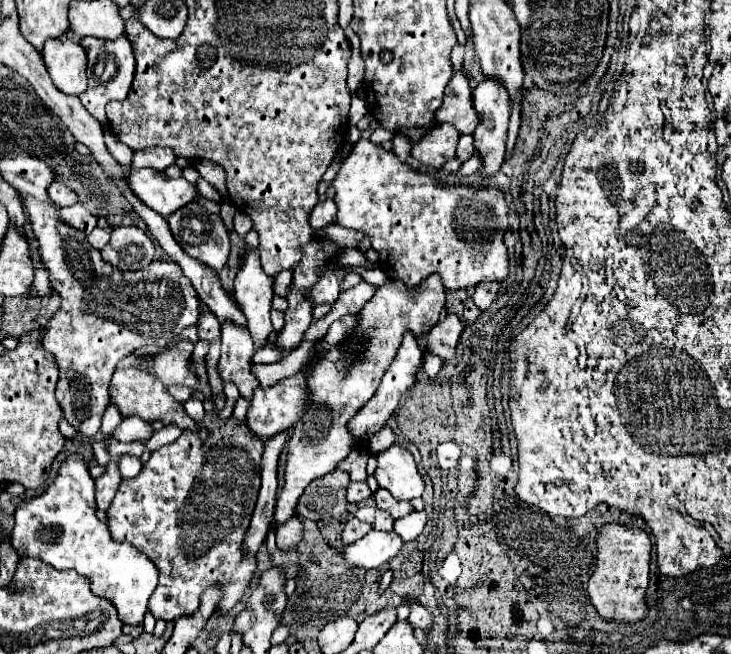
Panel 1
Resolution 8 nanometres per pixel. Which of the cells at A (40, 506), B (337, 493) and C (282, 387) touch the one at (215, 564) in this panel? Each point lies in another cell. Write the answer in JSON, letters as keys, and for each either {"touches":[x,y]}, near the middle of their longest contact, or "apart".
{"A":{"touches":[143,554]},"B":"apart","C":{"touches":[252,432]}}

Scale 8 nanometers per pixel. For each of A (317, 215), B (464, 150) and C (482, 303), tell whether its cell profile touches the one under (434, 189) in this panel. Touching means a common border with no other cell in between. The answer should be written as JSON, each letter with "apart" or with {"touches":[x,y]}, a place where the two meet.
{"A":{"touches":[336,208]},"B":"apart","C":{"touches":[487,281]}}

